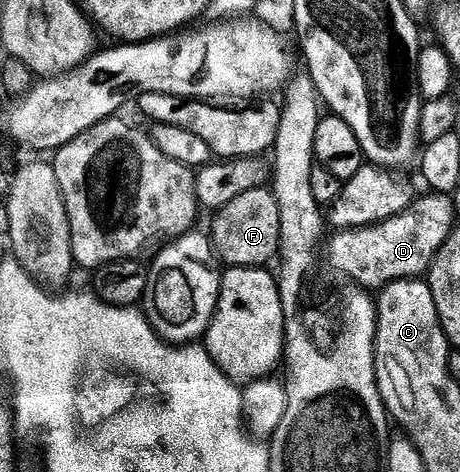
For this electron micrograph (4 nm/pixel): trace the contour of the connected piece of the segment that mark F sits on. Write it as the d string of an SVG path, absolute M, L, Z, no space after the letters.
M256 188L237 195L214 215L215 223L209 229L213 250L227 261L228 267L263 268L276 261L281 236L281 213L270 189Z

